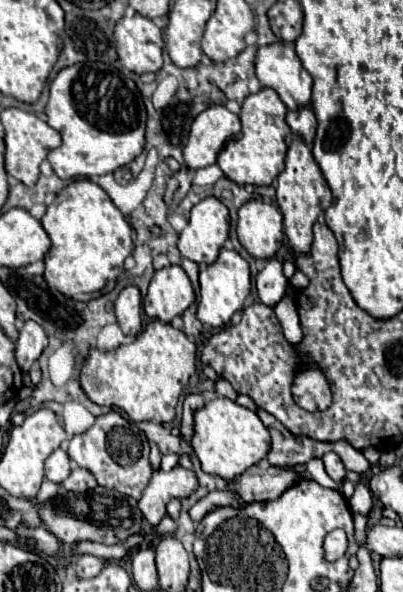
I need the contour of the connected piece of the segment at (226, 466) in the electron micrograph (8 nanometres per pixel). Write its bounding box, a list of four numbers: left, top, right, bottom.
[190,396,270,482]

